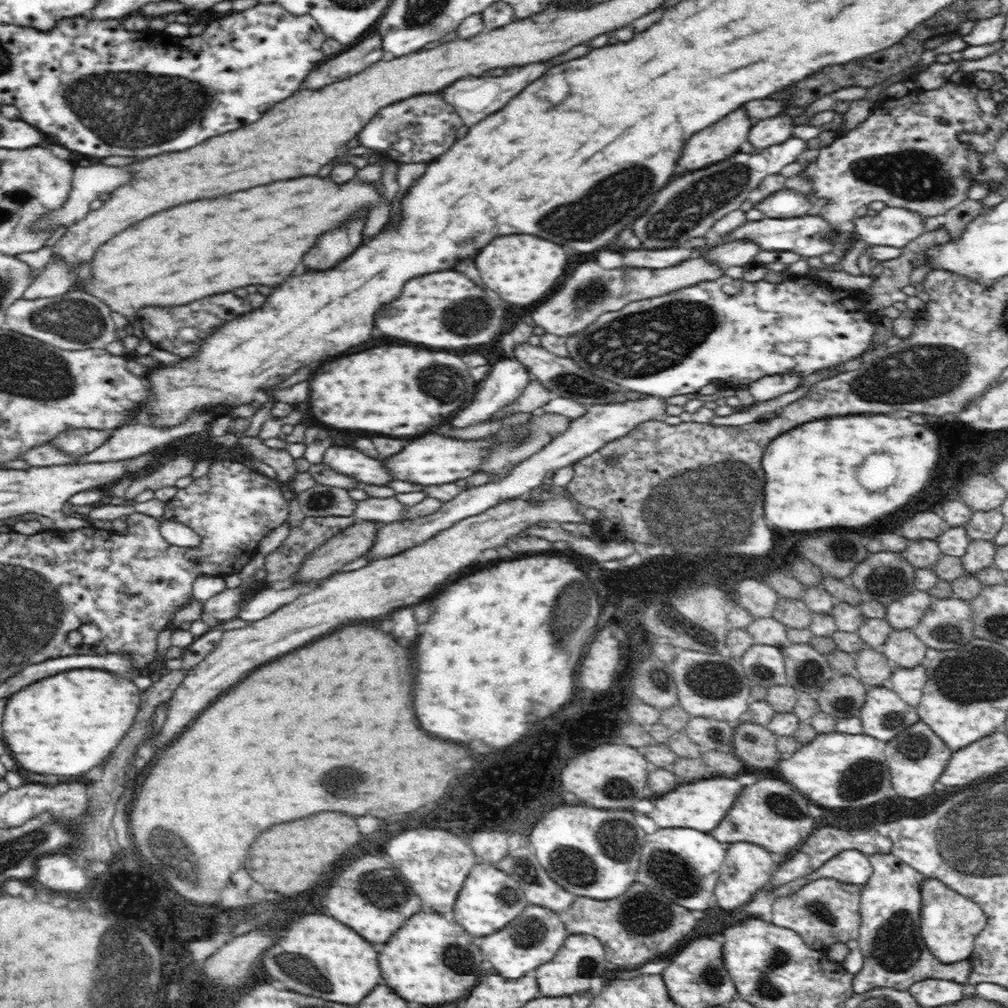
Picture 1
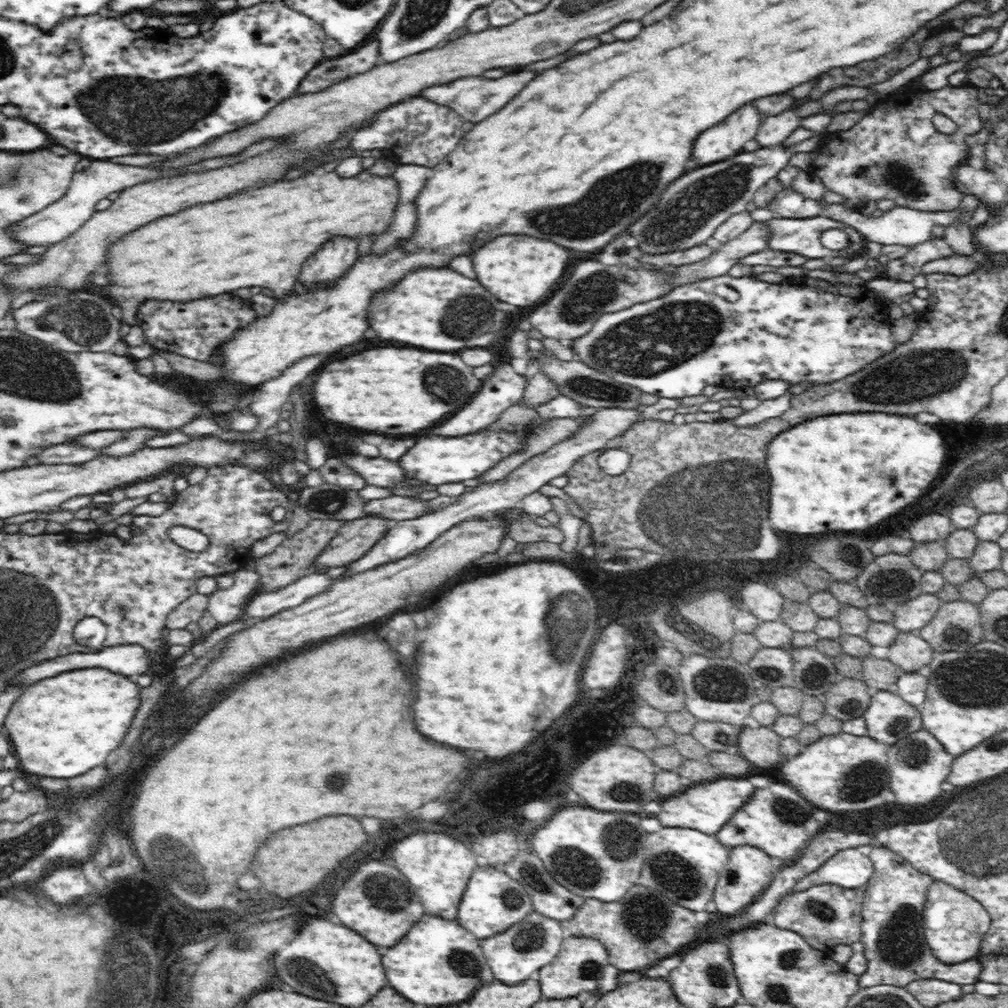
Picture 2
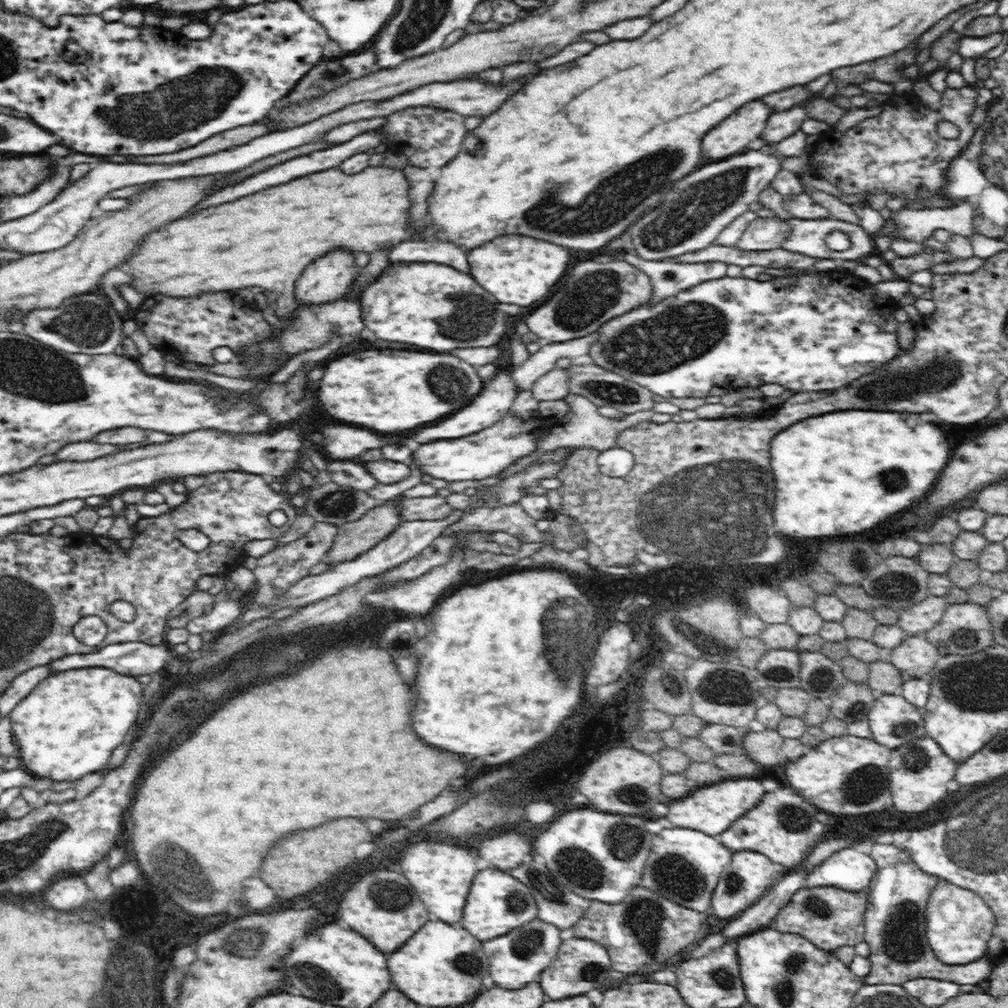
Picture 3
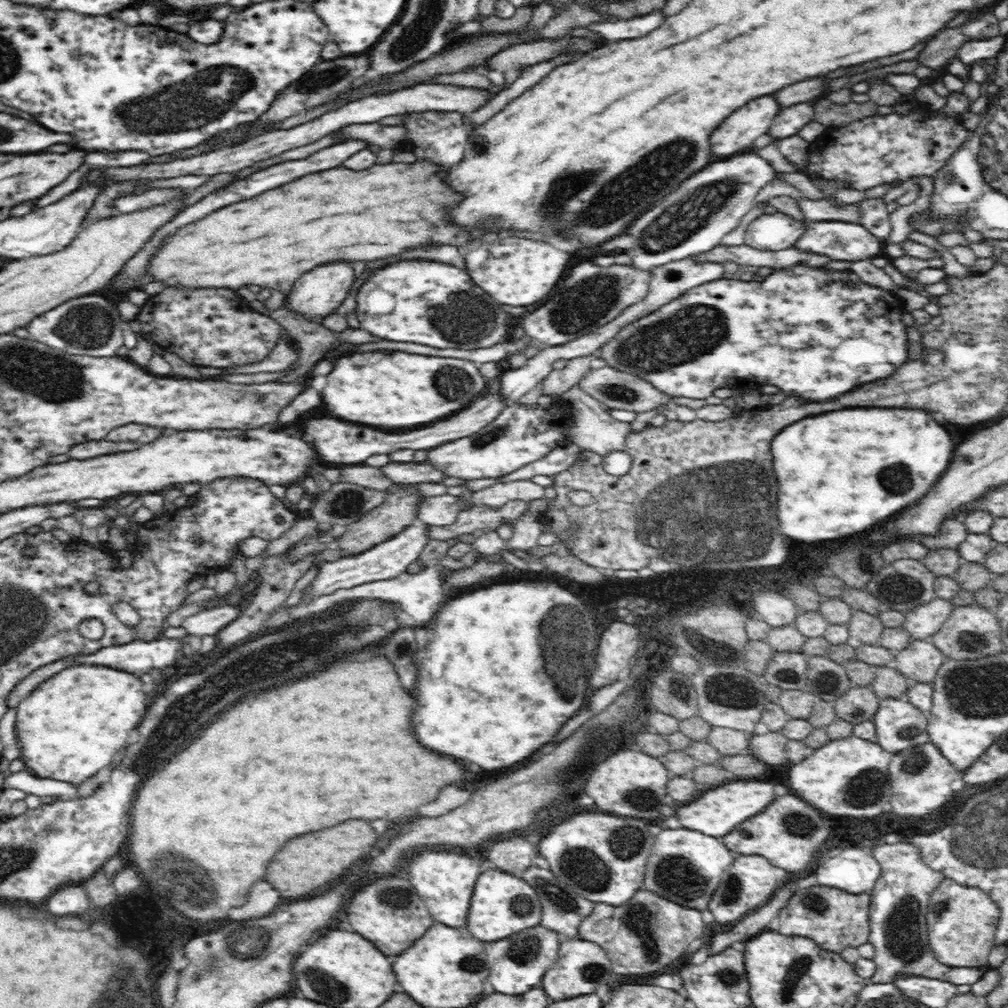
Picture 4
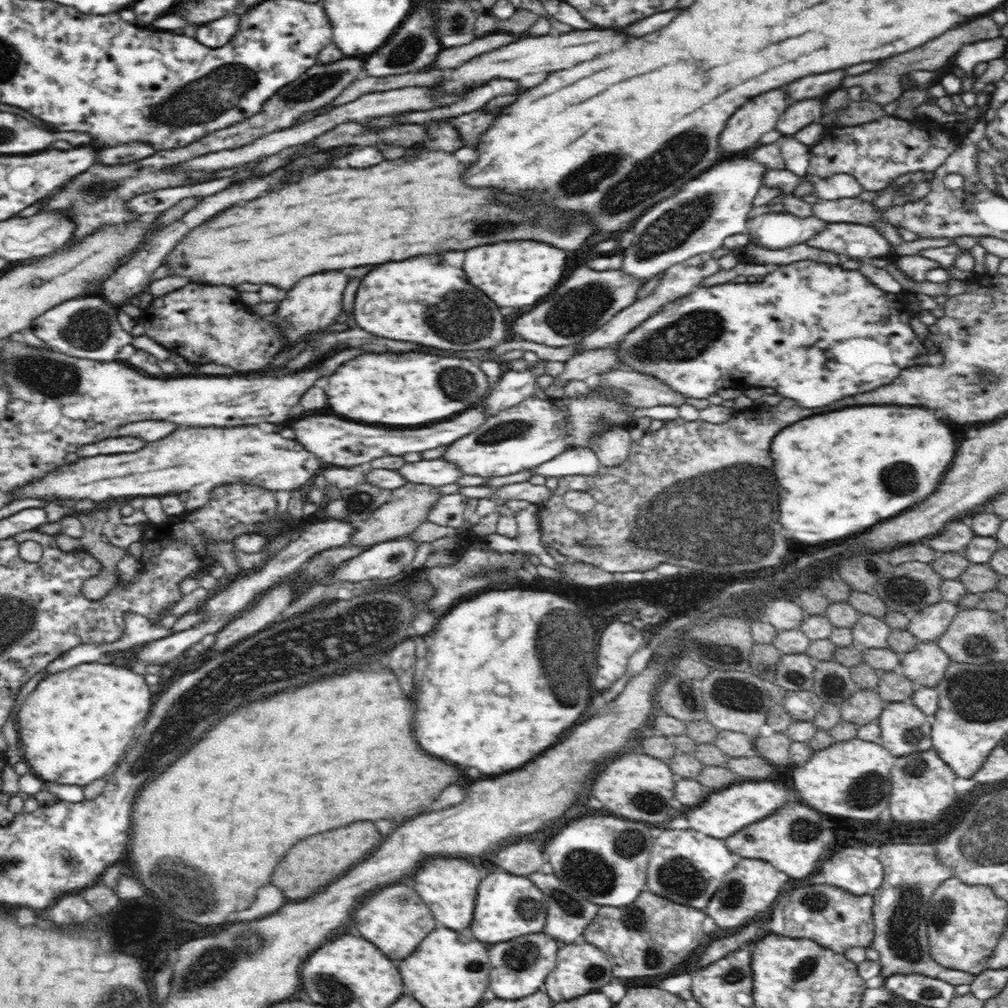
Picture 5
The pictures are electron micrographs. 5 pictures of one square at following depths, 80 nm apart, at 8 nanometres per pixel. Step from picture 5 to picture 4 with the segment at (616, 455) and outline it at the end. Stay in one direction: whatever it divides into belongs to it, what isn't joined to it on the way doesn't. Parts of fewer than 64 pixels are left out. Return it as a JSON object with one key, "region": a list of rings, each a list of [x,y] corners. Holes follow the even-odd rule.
{"region":[[[573,386],[568,392],[564,393],[558,400],[566,404],[572,404],[572,414],[574,414],[574,424],[568,432],[568,438],[574,445],[578,445],[582,450],[588,451],[593,455],[595,460],[606,456],[608,452],[626,451],[626,434],[630,432],[632,423],[622,422],[610,417],[605,411],[602,403],[590,397]]]}

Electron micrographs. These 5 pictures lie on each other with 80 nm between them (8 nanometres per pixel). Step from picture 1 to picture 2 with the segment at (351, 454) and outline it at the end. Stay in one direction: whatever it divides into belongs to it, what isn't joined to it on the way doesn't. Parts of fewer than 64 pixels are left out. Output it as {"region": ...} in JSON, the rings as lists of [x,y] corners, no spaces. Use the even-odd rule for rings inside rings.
{"region":[[[334,456],[338,461],[358,473],[366,484],[384,489],[394,487],[405,480],[404,471],[393,460],[384,458],[364,458],[364,456]]]}

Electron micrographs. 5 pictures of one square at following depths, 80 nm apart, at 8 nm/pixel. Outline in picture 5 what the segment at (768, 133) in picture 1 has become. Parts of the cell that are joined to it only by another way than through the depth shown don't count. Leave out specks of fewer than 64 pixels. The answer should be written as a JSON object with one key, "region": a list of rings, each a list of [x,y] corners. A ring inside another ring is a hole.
{"region":[[[820,98],[796,102],[788,108],[788,112],[784,112],[784,116],[780,116],[780,120],[776,120],[774,129],[784,137],[793,136],[808,124],[818,122],[822,116],[822,106],[824,104]]]}

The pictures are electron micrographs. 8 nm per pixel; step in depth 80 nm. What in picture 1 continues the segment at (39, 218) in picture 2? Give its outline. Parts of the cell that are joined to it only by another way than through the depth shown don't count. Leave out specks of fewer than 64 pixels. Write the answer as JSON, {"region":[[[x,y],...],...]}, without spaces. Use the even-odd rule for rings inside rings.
{"region":[[[94,164],[94,166],[78,166],[73,172],[72,188],[69,197],[65,200],[64,206],[52,211],[45,218],[45,226],[51,226],[53,230],[58,230],[60,226],[68,226],[84,218],[90,207],[88,204],[98,198],[98,194],[112,192],[114,188],[126,184],[130,180],[130,173],[124,167],[104,166],[104,164]]]}

